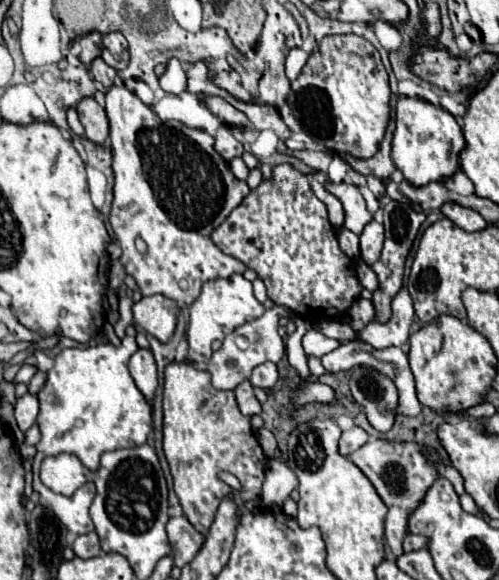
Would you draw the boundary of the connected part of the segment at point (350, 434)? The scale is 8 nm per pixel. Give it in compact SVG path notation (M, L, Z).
M354 426L354 428L346 430L346 432L342 432L342 436L338 440L338 452L342 456L350 456L354 450L358 450L360 446L366 444L366 438L368 438L368 434L362 428Z

